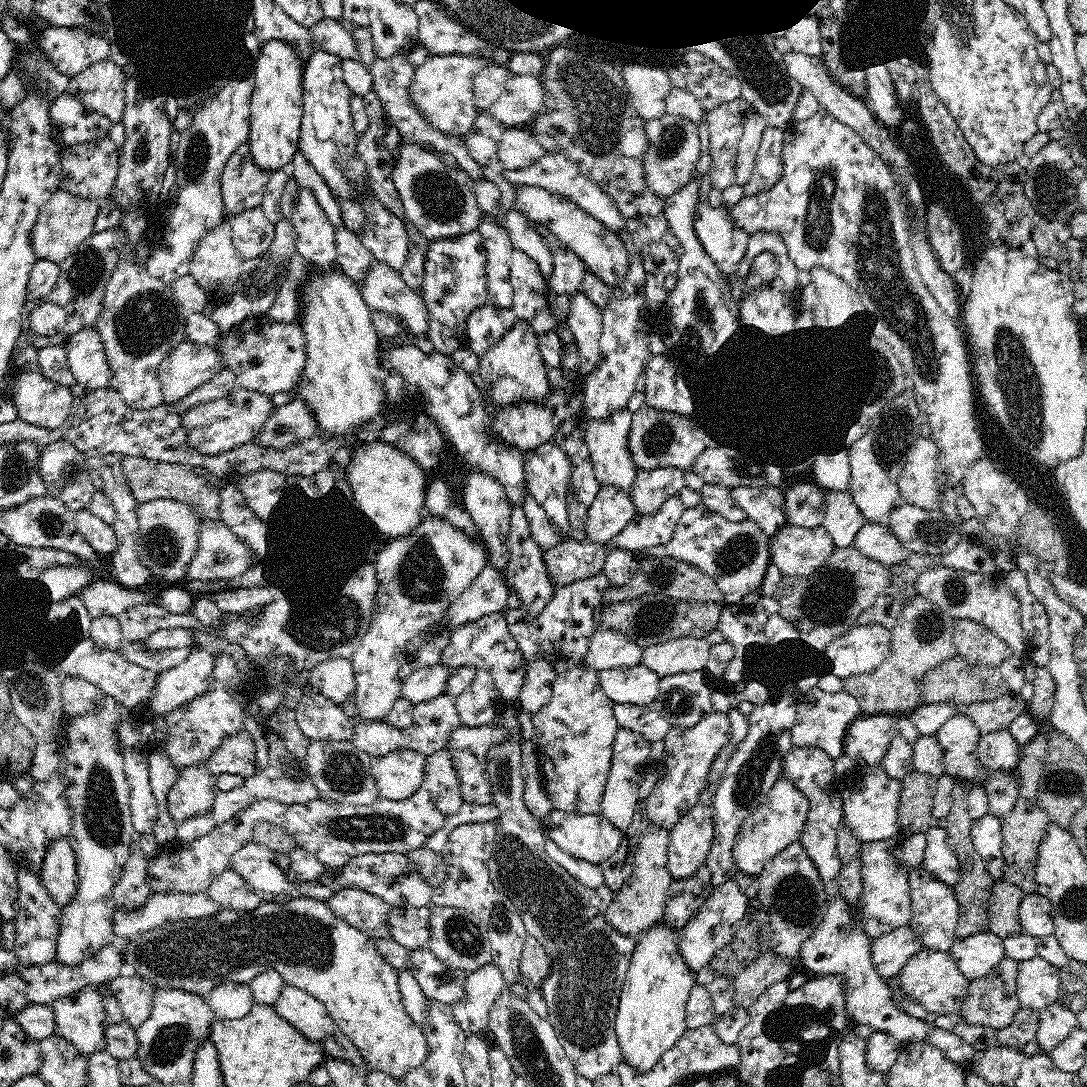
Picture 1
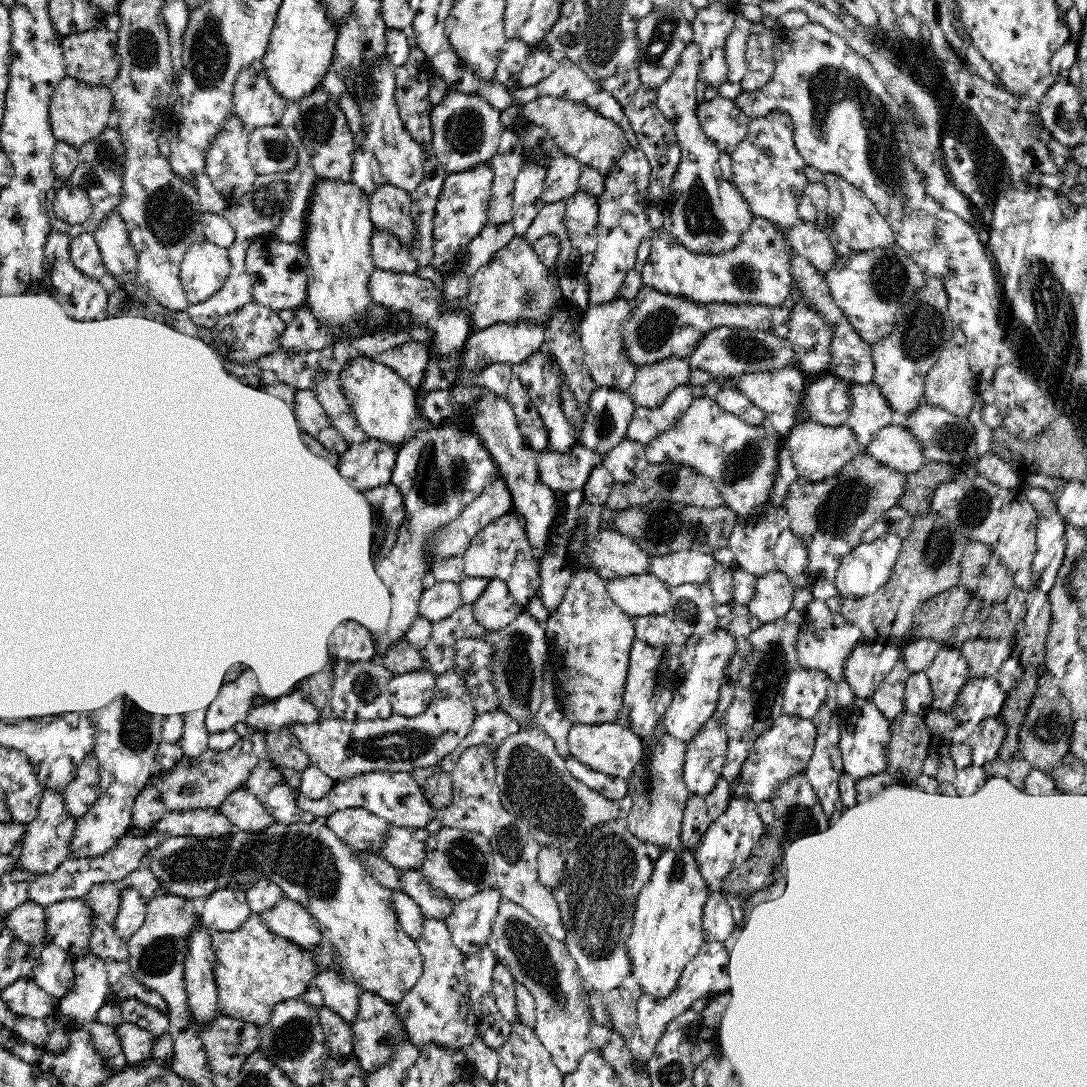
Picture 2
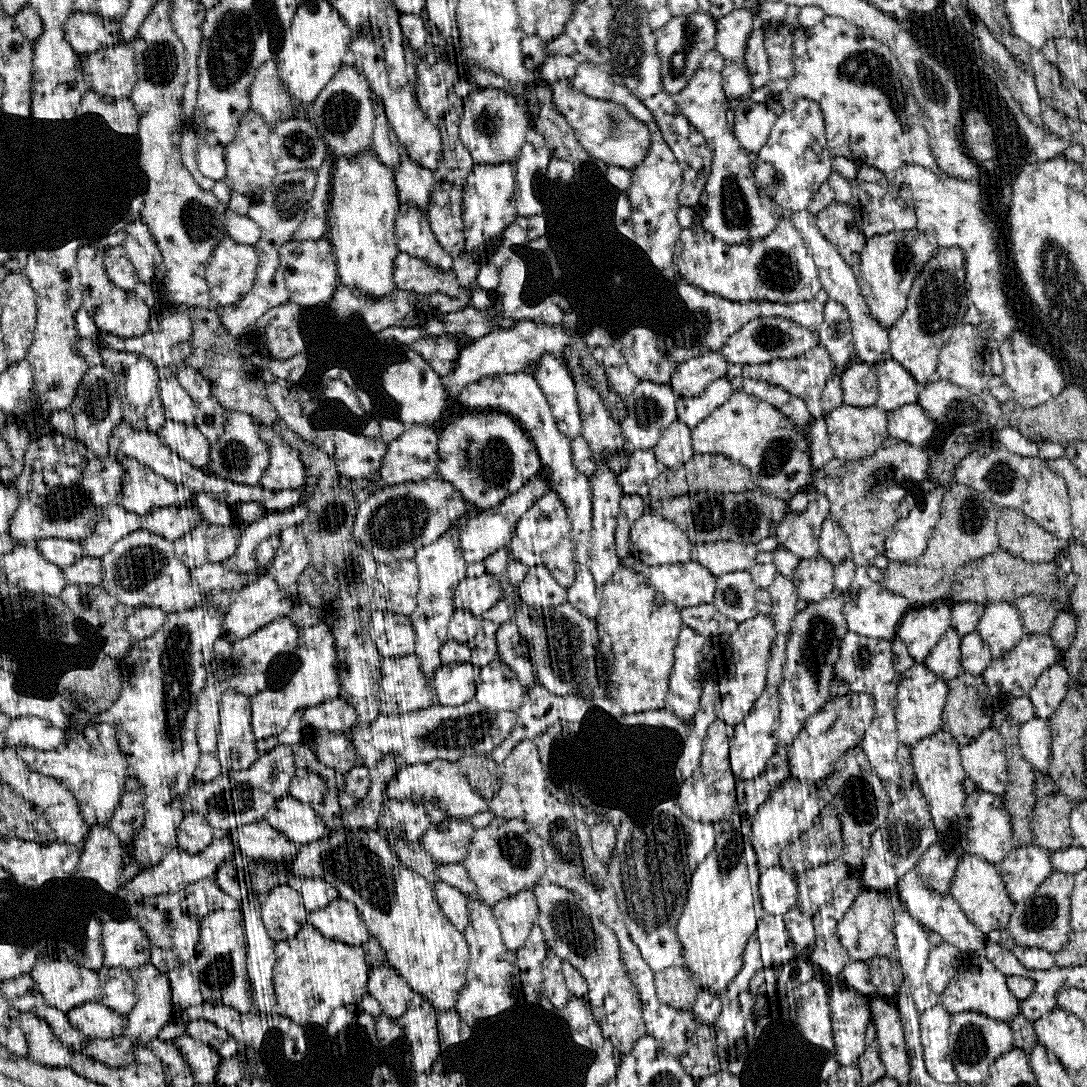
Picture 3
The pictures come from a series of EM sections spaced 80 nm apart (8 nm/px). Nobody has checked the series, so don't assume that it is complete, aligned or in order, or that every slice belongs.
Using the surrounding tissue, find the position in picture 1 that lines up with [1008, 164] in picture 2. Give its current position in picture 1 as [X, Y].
[994, 237]

